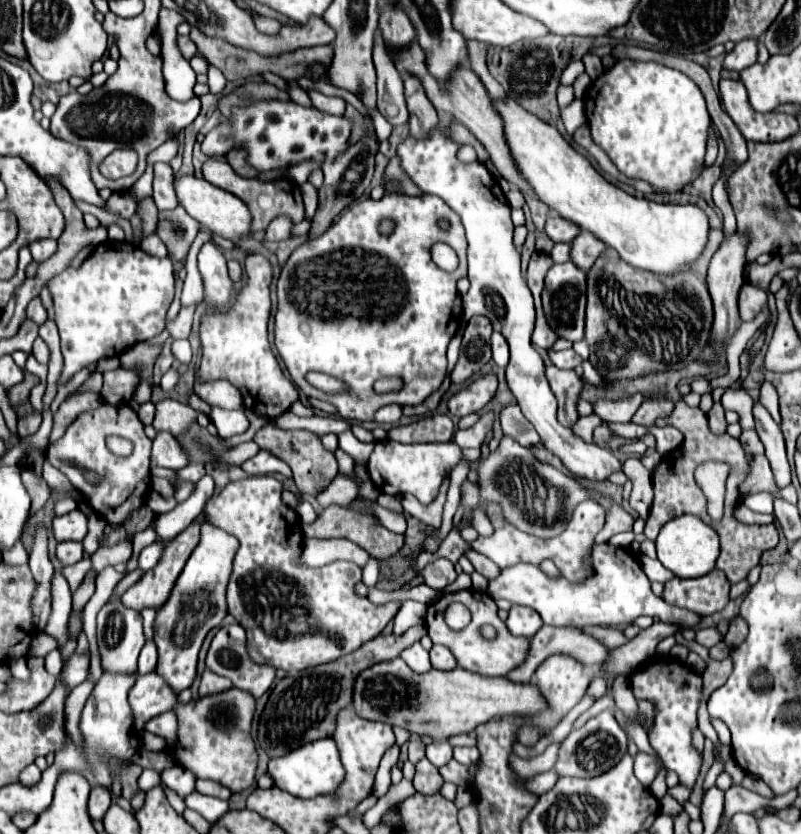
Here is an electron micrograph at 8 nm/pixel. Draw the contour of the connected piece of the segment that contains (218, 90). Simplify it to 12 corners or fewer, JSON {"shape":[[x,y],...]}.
{"shape":[[209,67],[207,83],[213,95],[221,95],[227,79],[219,69]]}

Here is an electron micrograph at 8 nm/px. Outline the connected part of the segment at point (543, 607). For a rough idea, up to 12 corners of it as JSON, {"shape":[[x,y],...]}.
{"shape":[[597,545],[597,573],[573,583],[517,563],[493,599],[543,623],[623,627],[641,615],[689,629],[697,613],[661,601],[639,559]]}

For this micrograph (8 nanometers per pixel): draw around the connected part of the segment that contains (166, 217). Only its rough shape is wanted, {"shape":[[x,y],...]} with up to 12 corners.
{"shape":[[181,205],[159,213],[157,233],[169,257],[187,257],[201,229]]}

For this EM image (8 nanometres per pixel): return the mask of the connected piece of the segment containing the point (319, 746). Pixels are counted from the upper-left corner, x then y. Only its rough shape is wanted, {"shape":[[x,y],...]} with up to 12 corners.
{"shape":[[333,737],[269,761],[277,787],[305,799],[345,777]]}

